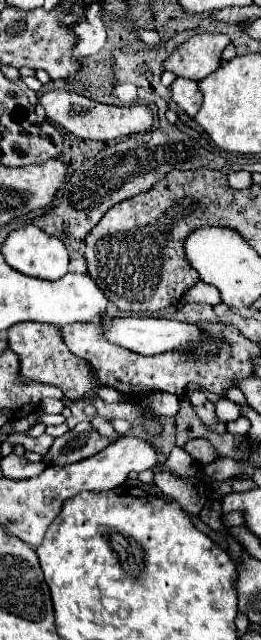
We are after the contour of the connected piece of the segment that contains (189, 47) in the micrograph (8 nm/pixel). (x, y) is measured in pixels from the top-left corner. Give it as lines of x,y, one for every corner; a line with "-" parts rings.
200,33
192,35
182,47
172,51
164,61
164,69
176,77
200,81
220,65
220,53
230,43
228,35
222,33

